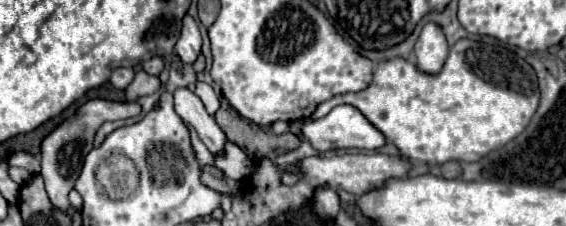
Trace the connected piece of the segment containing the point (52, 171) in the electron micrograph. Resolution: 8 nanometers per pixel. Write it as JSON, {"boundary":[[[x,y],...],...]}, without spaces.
{"boundary":[[[89,100],[83,106],[77,108],[75,116],[67,118],[63,124],[59,124],[55,128],[55,132],[49,134],[49,138],[43,140],[43,148],[41,148],[41,176],[45,180],[45,190],[49,194],[49,200],[53,202],[55,208],[59,210],[67,210],[69,208],[69,200],[67,194],[71,192],[71,188],[75,186],[75,180],[83,168],[83,160],[91,148],[93,148],[93,140],[97,130],[101,128],[103,122],[109,120],[119,120],[119,118],[131,118],[131,116],[139,116],[141,114],[141,106],[137,102],[111,102],[111,100]]]}

